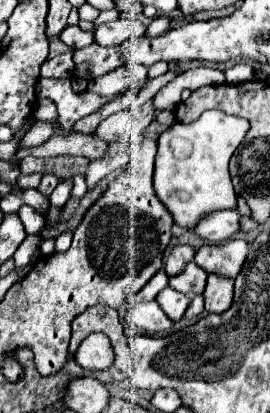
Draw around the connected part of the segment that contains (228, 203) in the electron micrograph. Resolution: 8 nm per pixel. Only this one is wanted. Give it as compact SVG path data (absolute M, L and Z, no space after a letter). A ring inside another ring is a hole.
M206 110L196 122L190 124L176 122L174 126L170 126L166 132L160 134L156 166L154 166L154 190L160 202L172 214L176 224L188 226L192 230L194 222L198 222L202 214L236 208L236 192L230 182L228 160L234 154L234 150L240 146L248 128L250 124L244 118L224 114L222 110ZM174 136L192 142L192 154L188 158L178 160L174 156L170 146L170 140Z

